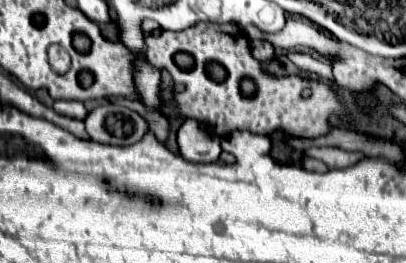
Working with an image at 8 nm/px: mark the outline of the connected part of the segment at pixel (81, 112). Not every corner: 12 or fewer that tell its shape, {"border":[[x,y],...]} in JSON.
{"border":[[57,100],[53,110],[79,120],[87,116],[83,102]]}

